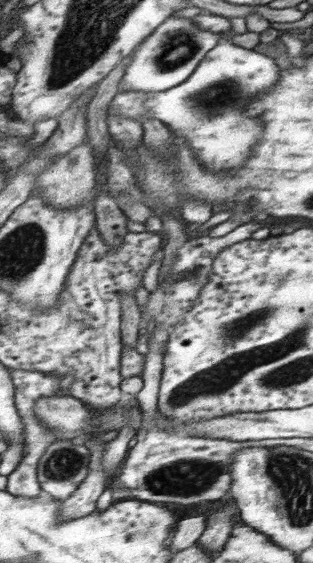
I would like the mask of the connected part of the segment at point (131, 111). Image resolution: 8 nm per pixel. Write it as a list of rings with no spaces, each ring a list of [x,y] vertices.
[[[222,40],[200,64],[196,76],[180,84],[178,88],[170,88],[168,92],[158,92],[156,96],[138,94],[138,92],[119,92],[112,100],[109,113],[128,114],[132,118],[140,118],[150,110],[150,116],[166,122],[170,128],[190,138],[190,146],[196,150],[200,160],[212,170],[220,168],[236,168],[250,154],[250,146],[256,144],[260,134],[260,126],[256,120],[244,118],[240,114],[240,106],[254,96],[254,92],[268,88],[278,78],[278,70],[274,62],[254,50],[246,50],[234,46],[230,40]]]

